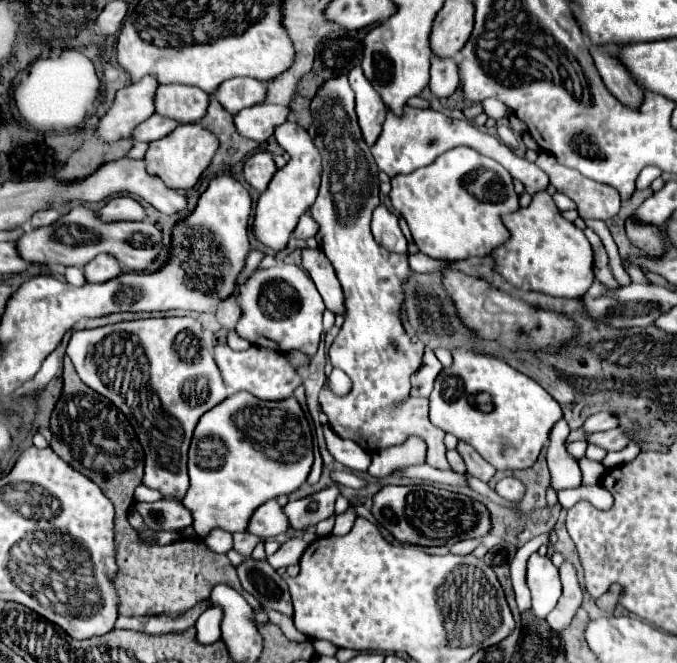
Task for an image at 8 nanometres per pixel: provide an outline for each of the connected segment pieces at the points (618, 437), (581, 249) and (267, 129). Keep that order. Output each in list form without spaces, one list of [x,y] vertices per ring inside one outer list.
[[[615,427],[615,429],[609,429],[605,433],[593,433],[589,437],[589,443],[595,443],[607,451],[621,451],[629,445],[629,435],[623,431],[623,427]]]
[[[547,191],[535,193],[529,207],[503,217],[511,239],[497,247],[491,255],[497,261],[497,271],[515,287],[539,291],[553,297],[583,297],[593,283],[593,253],[581,229],[563,219]]]
[[[261,103],[261,105],[241,109],[235,115],[235,125],[243,137],[263,143],[273,135],[275,127],[279,127],[289,119],[291,119],[291,109],[287,105]]]

